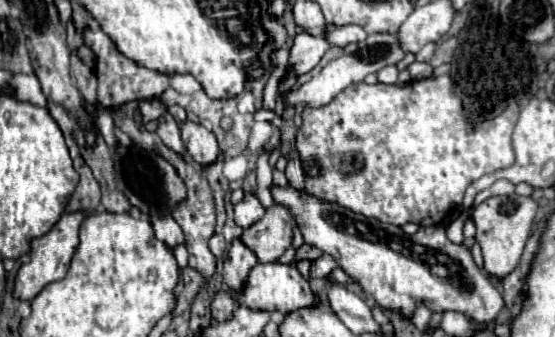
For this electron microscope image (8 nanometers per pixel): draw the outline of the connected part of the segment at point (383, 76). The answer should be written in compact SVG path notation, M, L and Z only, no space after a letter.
M384 67L382 71L378 71L378 81L386 83L386 85L394 85L398 79L398 69L396 67Z

